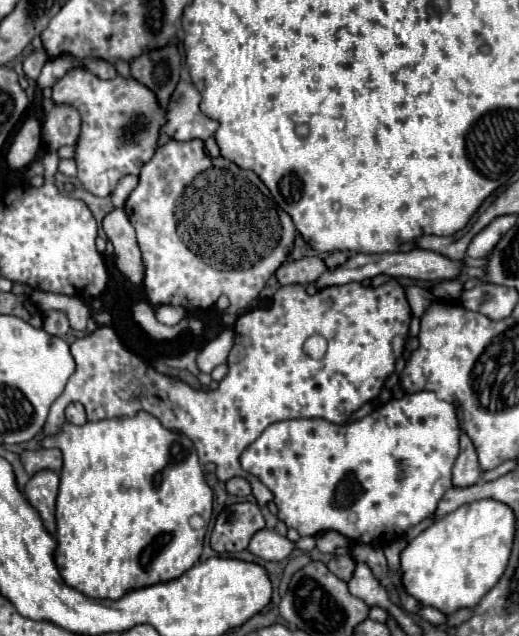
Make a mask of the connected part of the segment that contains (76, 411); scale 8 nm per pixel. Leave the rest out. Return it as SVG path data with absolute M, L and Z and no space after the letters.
M69 404L67 410L65 410L65 416L71 424L77 424L77 426L83 426L87 420L85 420L85 410L81 404Z

